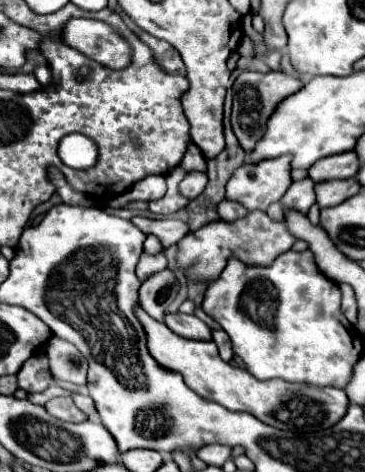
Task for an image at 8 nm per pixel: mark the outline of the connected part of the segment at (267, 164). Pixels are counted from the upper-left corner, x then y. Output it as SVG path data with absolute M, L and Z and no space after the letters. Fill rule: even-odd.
M280 156L262 160L256 166L240 166L226 184L226 200L240 202L250 212L266 212L268 206L278 202L292 184L290 160L290 156Z

